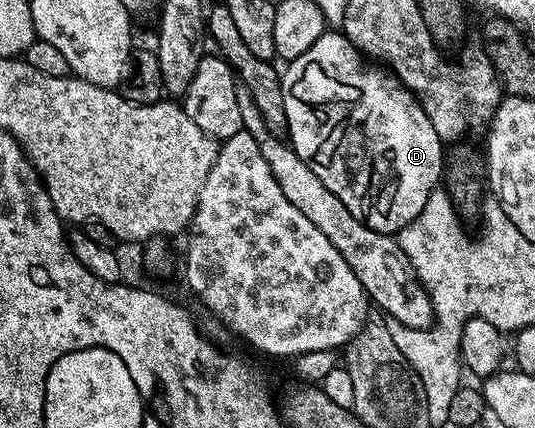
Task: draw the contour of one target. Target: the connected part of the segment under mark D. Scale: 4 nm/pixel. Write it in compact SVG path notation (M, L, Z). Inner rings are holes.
M339 30L325 31L313 42L311 48L296 60L290 61L286 68L287 73L284 71L281 79L285 98L287 136L289 137L289 146L295 151L297 158L304 160L309 166L309 170L313 170L313 174L317 174L317 178L321 178L325 190L329 190L337 198L341 198L341 202L349 210L349 214L353 214L358 220L363 221L368 228L378 232L397 234L402 228L410 226L419 217L421 210L425 210L425 202L432 200L433 193L436 191L436 189L434 190L435 183L438 180L440 183L445 172L445 142L437 134L437 130L433 130L433 122L429 122L427 112L421 107L420 101L400 84L398 76L364 59L359 49L351 47L351 43Z

